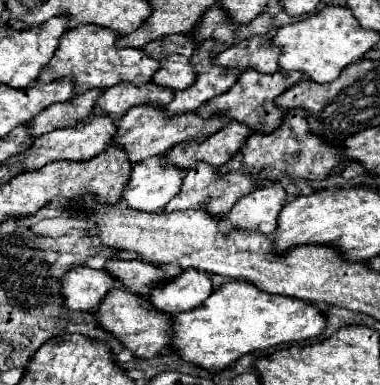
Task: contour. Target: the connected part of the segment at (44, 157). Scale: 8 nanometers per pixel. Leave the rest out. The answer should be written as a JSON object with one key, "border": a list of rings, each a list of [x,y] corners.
{"border":[[[87,116],[85,120],[81,120],[81,124],[73,128],[65,128],[65,130],[39,136],[29,148],[29,152],[21,158],[25,172],[39,170],[45,164],[55,162],[55,160],[91,160],[93,156],[97,156],[109,146],[109,136],[113,136],[113,124],[115,122],[109,120],[109,116]]]}

